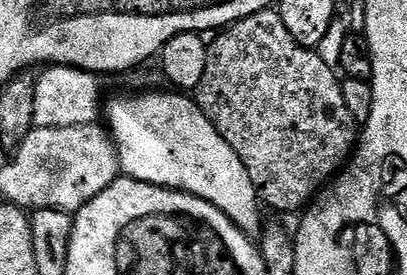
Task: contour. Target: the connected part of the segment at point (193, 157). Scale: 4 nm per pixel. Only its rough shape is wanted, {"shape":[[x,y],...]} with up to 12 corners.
{"shape":[[177,90],[108,101],[122,173],[260,233],[239,154]]}

